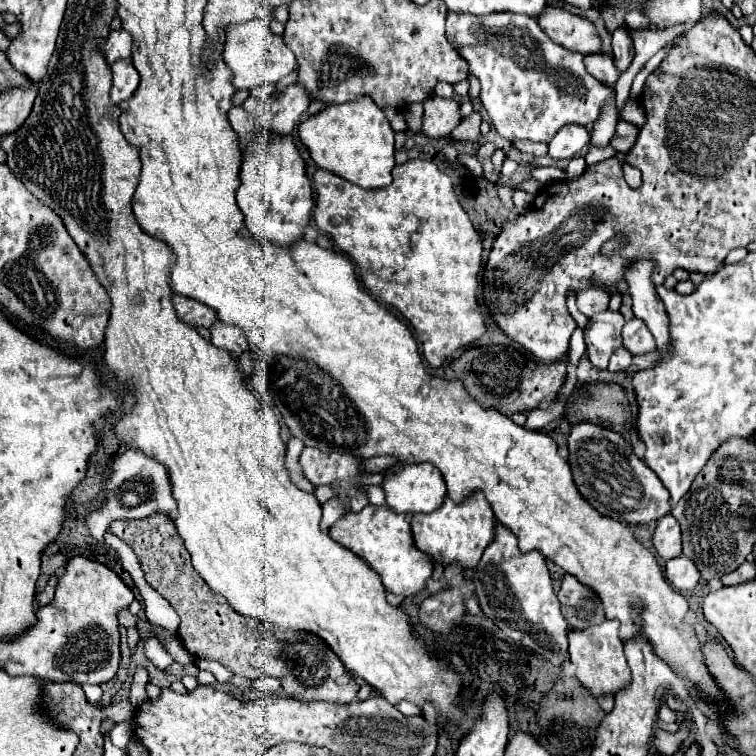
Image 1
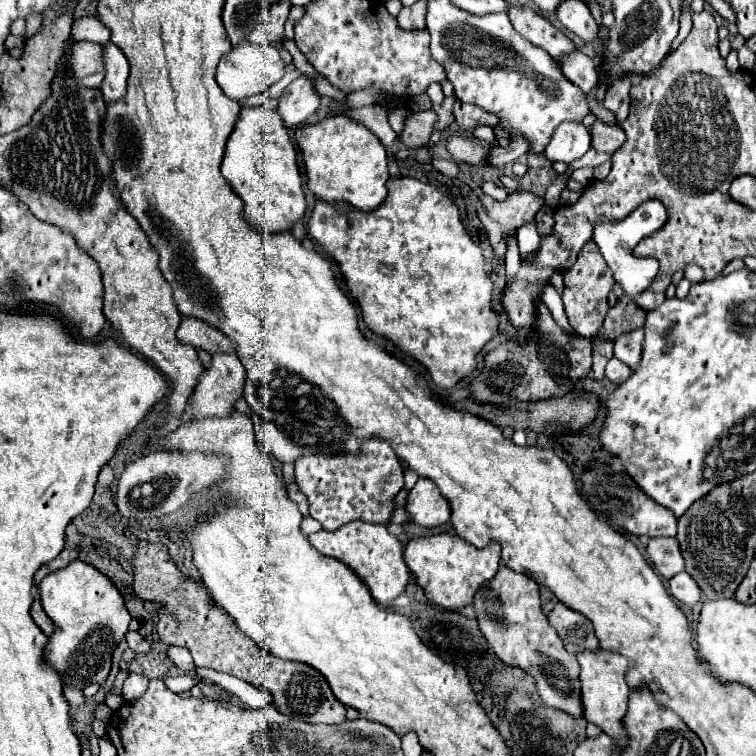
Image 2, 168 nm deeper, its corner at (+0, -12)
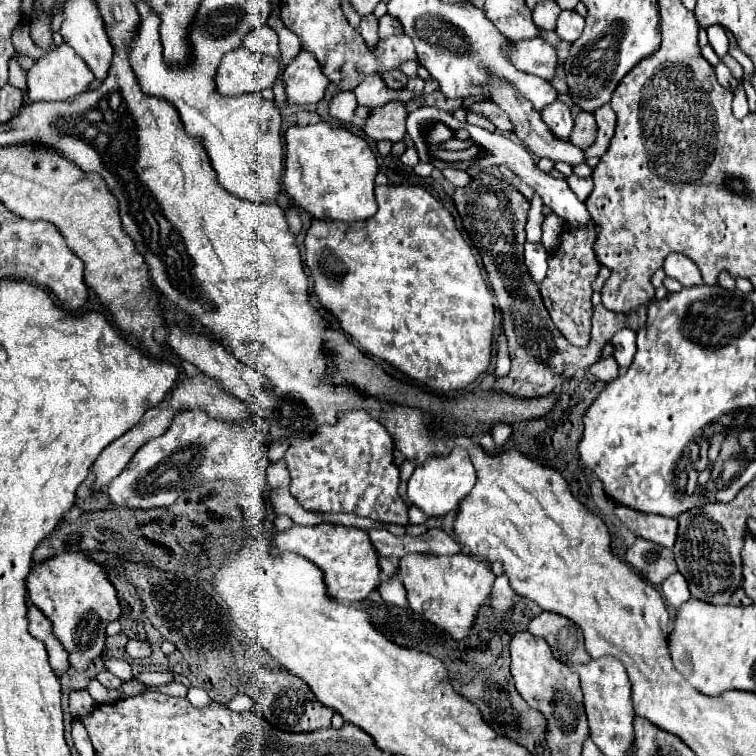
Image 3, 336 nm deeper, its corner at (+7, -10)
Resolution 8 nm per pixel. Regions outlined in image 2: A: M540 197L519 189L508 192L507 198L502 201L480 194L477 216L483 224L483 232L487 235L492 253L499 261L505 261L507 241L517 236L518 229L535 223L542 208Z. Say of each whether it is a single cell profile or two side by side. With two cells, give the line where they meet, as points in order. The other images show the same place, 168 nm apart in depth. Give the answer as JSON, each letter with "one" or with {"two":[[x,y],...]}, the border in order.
{"A":"one"}

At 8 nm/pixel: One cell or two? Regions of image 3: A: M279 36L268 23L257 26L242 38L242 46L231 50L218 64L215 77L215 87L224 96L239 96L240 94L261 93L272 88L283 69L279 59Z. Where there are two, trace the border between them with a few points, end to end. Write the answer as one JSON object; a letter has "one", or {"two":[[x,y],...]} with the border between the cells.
{"A":{"two":[[242,45],[252,51],[272,56],[278,60]]}}

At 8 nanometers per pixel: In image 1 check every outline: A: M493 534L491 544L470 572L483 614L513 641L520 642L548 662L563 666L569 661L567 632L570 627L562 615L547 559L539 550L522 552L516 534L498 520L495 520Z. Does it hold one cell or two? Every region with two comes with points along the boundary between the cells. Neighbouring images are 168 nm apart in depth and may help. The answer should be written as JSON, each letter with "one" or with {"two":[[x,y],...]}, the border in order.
{"A":"one"}

